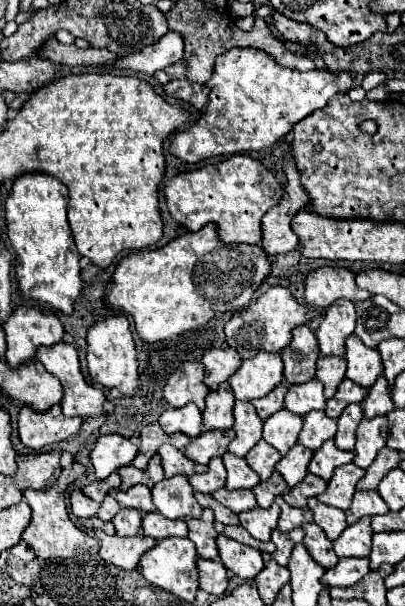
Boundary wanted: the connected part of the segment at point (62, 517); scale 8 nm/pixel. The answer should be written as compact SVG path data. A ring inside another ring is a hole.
M78 461L72 463L70 469L62 469L58 481L52 485L52 487L46 487L46 489L26 489L22 491L24 493L24 499L28 501L28 505L32 507L32 521L30 525L24 529L22 533L22 539L28 543L28 547L32 547L36 551L36 557L42 557L42 559L52 559L52 557L60 557L60 559L66 559L66 557L74 557L78 553L86 553L90 547L96 545L96 539L82 533L68 517L66 513L66 503L64 503L64 491L66 487L82 477L86 473L86 467Z

